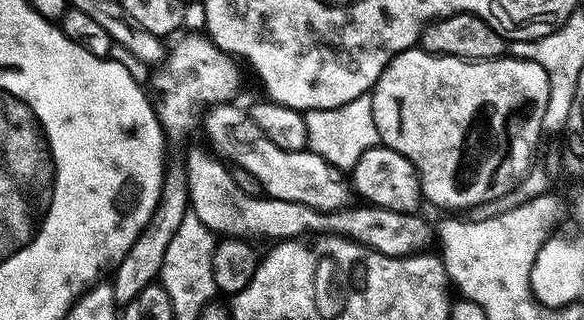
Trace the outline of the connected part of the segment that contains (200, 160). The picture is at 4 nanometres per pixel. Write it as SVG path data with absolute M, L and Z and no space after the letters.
M192 148L184 163L186 181L189 184L190 206L208 226L210 231L226 238L255 238L267 236L270 242L292 240L306 234L339 234L349 236L358 244L375 248L380 254L389 256L412 256L422 254L432 244L432 224L421 220L421 215L396 210L384 210L373 206L349 206L335 212L319 212L300 202L274 200L259 196L249 196L233 182L231 169L221 159L205 148Z

